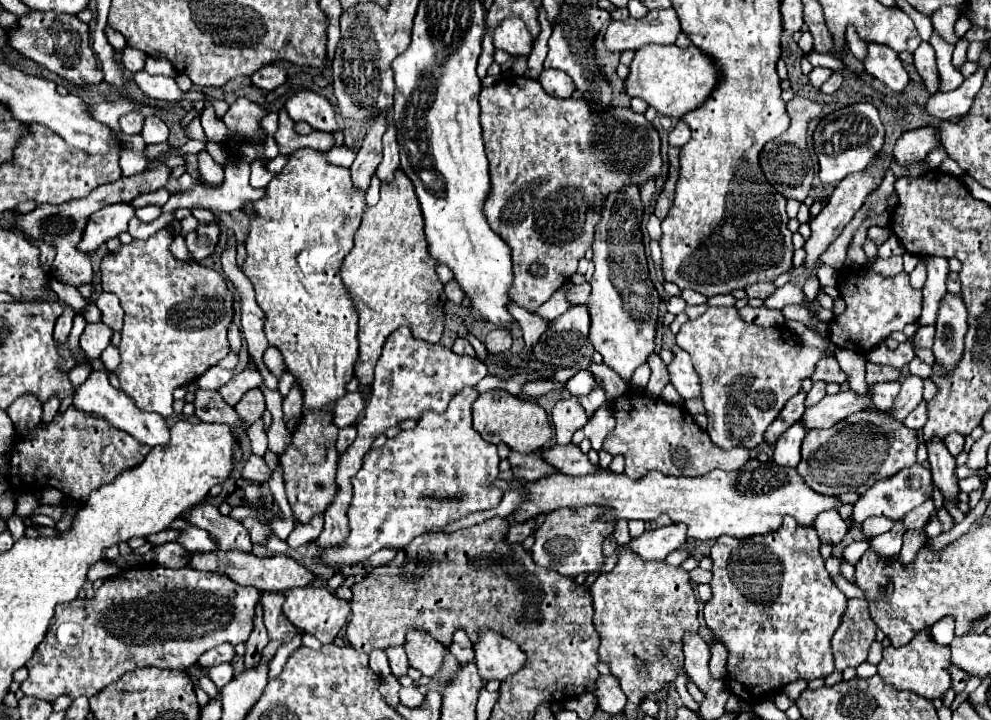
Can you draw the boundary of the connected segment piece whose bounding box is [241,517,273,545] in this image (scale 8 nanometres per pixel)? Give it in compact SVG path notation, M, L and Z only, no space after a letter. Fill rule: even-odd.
M247 517L241 521L248 533L250 533L250 539L252 543L258 543L258 545L264 545L268 541L268 537L272 537L272 531L268 525L263 525L256 517Z

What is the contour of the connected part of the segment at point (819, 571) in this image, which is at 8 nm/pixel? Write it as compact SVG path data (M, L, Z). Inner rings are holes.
M784 517L782 521L782 527L778 531L770 531L770 533L764 533L764 535L752 535L748 539L732 539L728 535L722 535L720 539L716 539L716 543L712 545L710 549L710 559L714 563L712 567L712 581L710 581L710 587L712 587L712 599L704 605L704 621L708 625L708 629L712 631L714 639L720 641L726 651L728 651L728 663L726 663L726 671L728 671L728 687L730 691L746 701L746 703L756 703L760 701L760 697L766 697L764 693L772 693L772 691L778 691L782 689L784 685L792 683L792 681L798 681L798 679L806 679L806 681L812 681L812 679L824 679L828 677L832 671L834 671L834 655L832 655L832 649L830 649L830 639L834 635L834 631L840 627L842 623L842 615L846 611L846 595L832 583L828 571L824 569L824 559L820 557L820 539L816 535L816 531L812 527L800 527L800 523L796 523L792 517ZM738 683L742 685L742 689L748 693L748 695L738 695Z

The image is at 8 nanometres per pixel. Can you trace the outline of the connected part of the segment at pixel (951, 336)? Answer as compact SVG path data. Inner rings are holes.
M946 293L940 301L938 321L936 321L936 341L934 341L934 357L944 367L952 367L956 359L960 359L964 349L966 335L966 307L960 295Z

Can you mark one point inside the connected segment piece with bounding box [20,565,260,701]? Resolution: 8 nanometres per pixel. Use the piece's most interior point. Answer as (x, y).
(149, 616)

